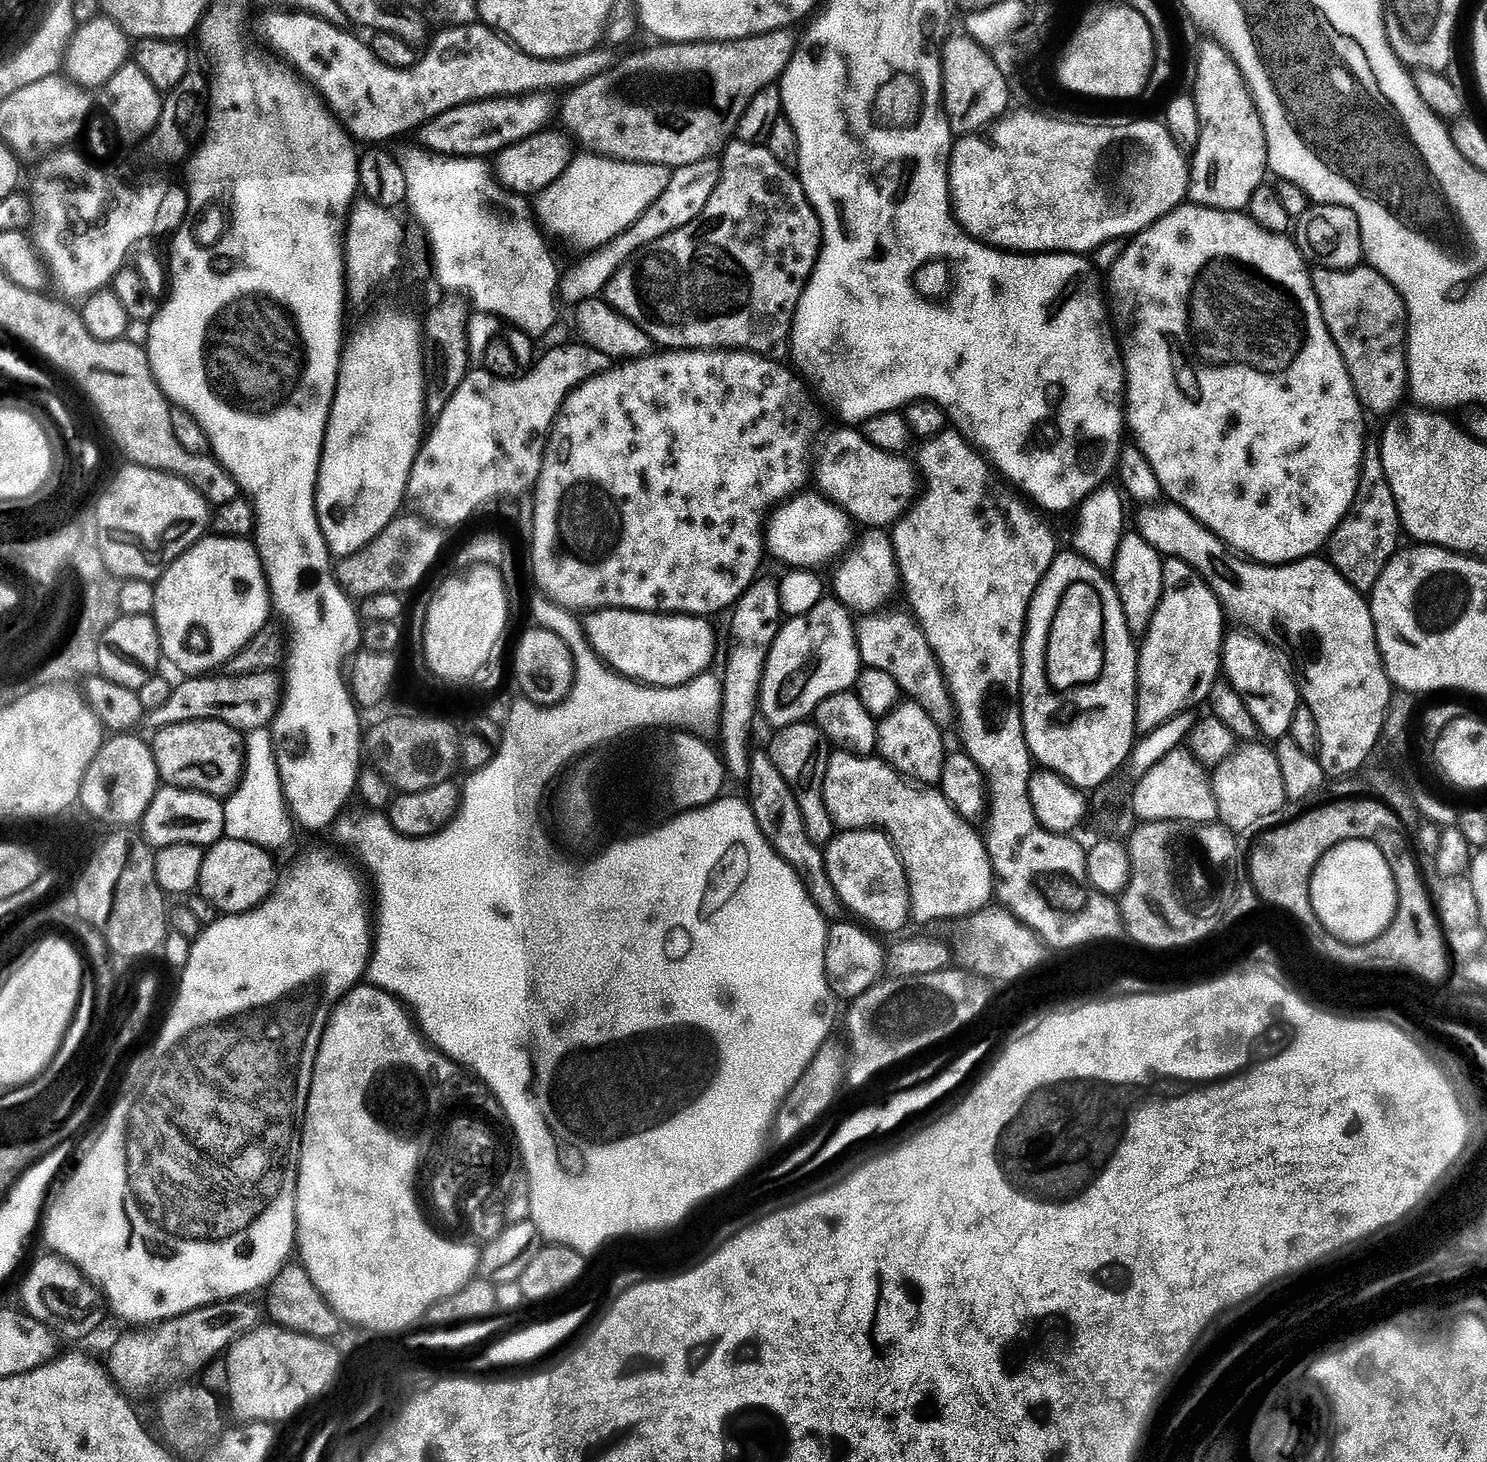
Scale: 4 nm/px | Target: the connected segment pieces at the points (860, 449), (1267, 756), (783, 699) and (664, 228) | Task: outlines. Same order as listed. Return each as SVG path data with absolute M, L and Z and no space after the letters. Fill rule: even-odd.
M840 426L837 432L832 432L828 437L823 437L824 445L820 448L820 453L814 456L814 480L816 476L816 484L821 493L830 500L836 507L843 512L847 512L849 517L857 525L865 524L865 529L874 528L887 529L889 526L895 525L896 521L908 511L913 503L914 488L918 486L918 482L912 478L911 472L908 470L908 464L904 461L905 457L900 454L883 452L874 446L870 446L870 442L866 442L863 431L857 430L852 426Z
M1250 746L1241 747L1228 760L1222 761L1220 765L1216 766L1211 773L1212 789L1216 795L1218 810L1220 811L1219 819L1225 828L1237 834L1243 834L1247 828L1252 828L1255 824L1260 824L1263 820L1270 819L1275 812L1280 812L1286 807L1284 787L1282 786L1282 770L1278 770L1278 758L1275 751L1271 747L1246 747Z
M825 598L820 601L810 614L791 617L781 627L778 638L772 644L768 661L764 667L764 677L760 680L760 701L758 712L773 724L774 729L789 728L792 724L803 724L815 713L816 708L826 698L839 692L855 689L860 678L862 665L860 651L856 645L856 624L854 616L835 598Z
M709 157L700 162L675 169L671 173L669 184L654 203L645 210L641 218L632 227L626 229L620 236L606 242L600 248L593 248L584 257L585 260L576 265L566 276L559 281L558 296L570 306L577 306L587 300L597 299L607 289L608 283L614 278L616 271L632 259L641 249L665 237L666 234L675 233L684 225L697 219L706 202L717 189L721 180L723 163L715 157Z

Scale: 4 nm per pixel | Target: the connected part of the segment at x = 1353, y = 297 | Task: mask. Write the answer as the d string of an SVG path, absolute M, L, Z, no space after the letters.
M1371 266L1351 268L1349 272L1331 272L1325 268L1313 267L1312 285L1320 303L1326 326L1346 362L1350 382L1360 399L1360 407L1376 416L1388 418L1401 407L1400 399L1406 396L1408 386L1408 307L1389 280Z

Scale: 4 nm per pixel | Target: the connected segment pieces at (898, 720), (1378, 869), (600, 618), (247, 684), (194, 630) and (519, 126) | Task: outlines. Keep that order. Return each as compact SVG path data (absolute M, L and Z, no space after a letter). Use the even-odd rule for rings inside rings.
M900 702L896 709L879 721L876 729L876 747L879 759L895 768L901 776L924 786L939 785L944 769L944 736L941 725L935 724L922 710L922 706L911 702Z
M1351 840L1327 852L1312 873L1312 885L1308 888L1308 895L1312 898L1316 919L1322 922L1329 937L1346 944L1365 944L1378 939L1396 917L1396 879L1392 876L1382 850L1378 850L1378 846L1370 840Z
M602 608L582 620L588 643L612 671L657 688L676 688L709 671L712 628L708 624L707 619L698 616L631 612L628 608Z
M263 670L250 673L249 676L208 674L204 677L184 678L181 684L177 683L173 687L169 700L159 710L145 715L143 727L159 730L166 726L182 726L182 722L217 720L226 722L226 726L234 726L245 734L259 728L268 728L276 718L280 696L277 681L275 684L267 674Z
M209 535L207 538L195 544L188 552L184 552L180 557L165 570L163 576L155 581L156 585L156 611L154 619L158 626L160 635L160 645L164 651L164 660L167 663L177 664L184 671L184 674L208 674L219 669L228 663L242 651L253 639L261 635L262 630L268 624L268 612L270 616L270 593L268 591L268 577L264 574L264 564L260 561L260 553L251 539L235 540L229 536Z
M544 94L525 97L496 97L472 101L436 116L419 129L425 151L442 156L486 158L497 155L512 144L526 140L547 127L551 100Z

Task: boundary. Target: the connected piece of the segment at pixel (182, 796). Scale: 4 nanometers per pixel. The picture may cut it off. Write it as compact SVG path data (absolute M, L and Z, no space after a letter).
M161 787L142 821L143 839L159 850L166 846L198 846L205 850L225 839L224 805L217 797L185 788Z

